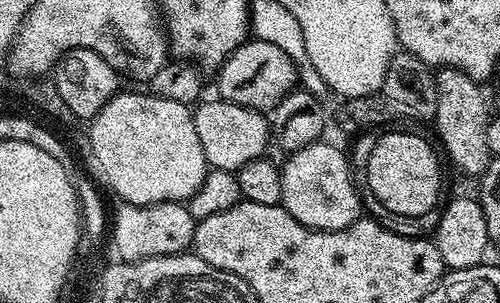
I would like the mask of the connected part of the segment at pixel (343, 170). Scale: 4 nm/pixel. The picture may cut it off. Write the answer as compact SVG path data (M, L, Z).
M317 142L291 153L280 168L282 198L280 204L302 226L319 232L333 232L361 219L360 196L352 185L348 160L332 144Z

